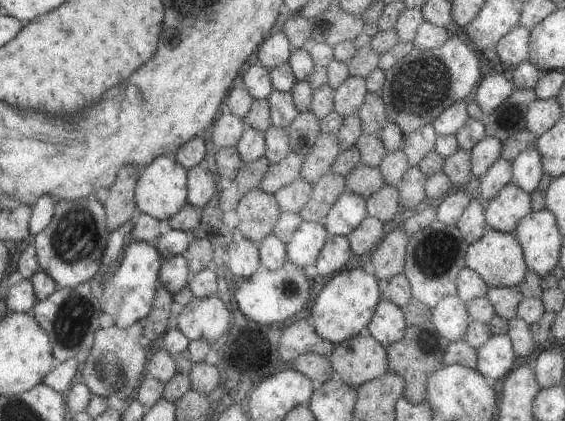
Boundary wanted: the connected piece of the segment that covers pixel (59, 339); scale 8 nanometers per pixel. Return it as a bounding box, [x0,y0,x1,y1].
[28,269,102,364]

